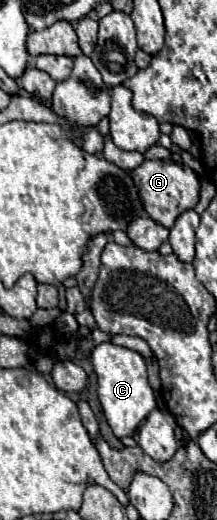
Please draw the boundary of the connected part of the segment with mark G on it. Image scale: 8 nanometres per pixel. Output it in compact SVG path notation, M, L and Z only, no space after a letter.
M144 160L138 168L134 168L130 172L136 188L138 188L138 194L140 194L140 202L146 210L146 214L162 224L164 228L172 228L176 218L194 208L196 202L198 202L198 194L200 194L200 182L198 182L198 176L192 168L188 166L178 166L174 164L172 160Z

